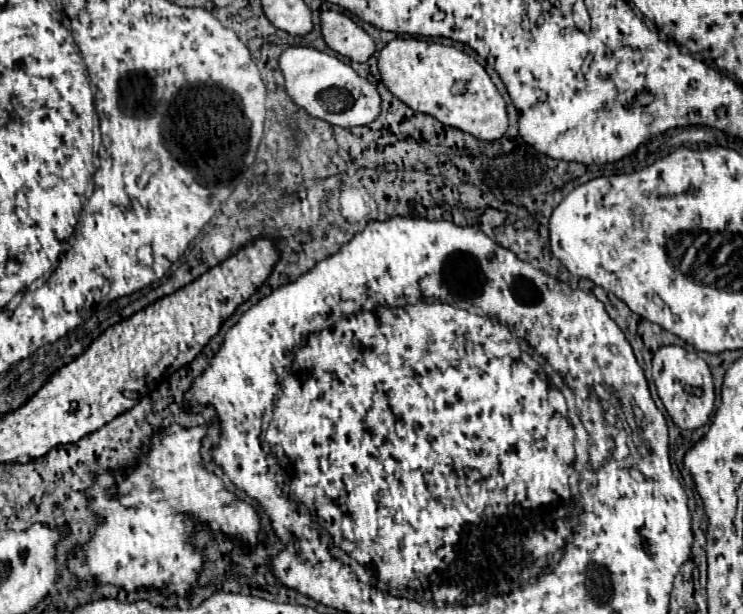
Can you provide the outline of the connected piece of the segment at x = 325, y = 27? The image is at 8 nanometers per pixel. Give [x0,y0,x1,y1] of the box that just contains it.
[321,12,375,62]

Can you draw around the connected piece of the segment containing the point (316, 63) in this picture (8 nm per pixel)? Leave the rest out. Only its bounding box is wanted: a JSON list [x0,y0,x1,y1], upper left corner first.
[279,46,381,128]

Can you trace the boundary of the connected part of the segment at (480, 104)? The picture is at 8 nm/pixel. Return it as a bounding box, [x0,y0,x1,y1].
[379,38,509,140]

